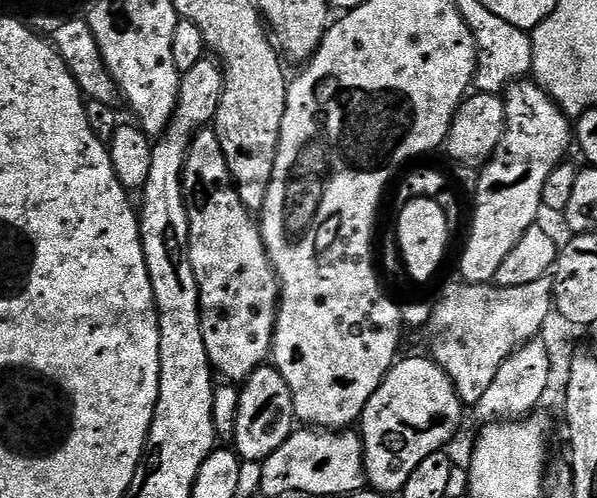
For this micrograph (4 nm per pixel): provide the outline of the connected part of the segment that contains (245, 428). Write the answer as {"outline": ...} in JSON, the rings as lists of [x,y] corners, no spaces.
{"outline":[[[270,363],[252,371],[252,375],[246,378],[241,389],[242,393],[237,394],[238,414],[234,424],[232,448],[243,462],[261,463],[268,459],[268,455],[272,455],[272,451],[276,451],[276,447],[282,446],[284,439],[294,434],[294,396],[282,372]]]}

